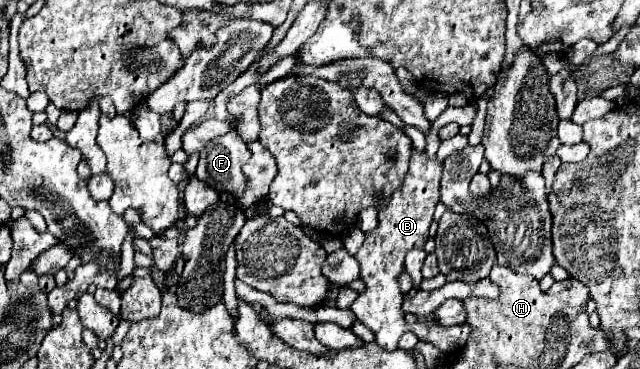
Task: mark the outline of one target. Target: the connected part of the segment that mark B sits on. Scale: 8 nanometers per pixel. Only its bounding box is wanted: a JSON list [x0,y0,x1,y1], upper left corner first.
[350,148,442,350]

